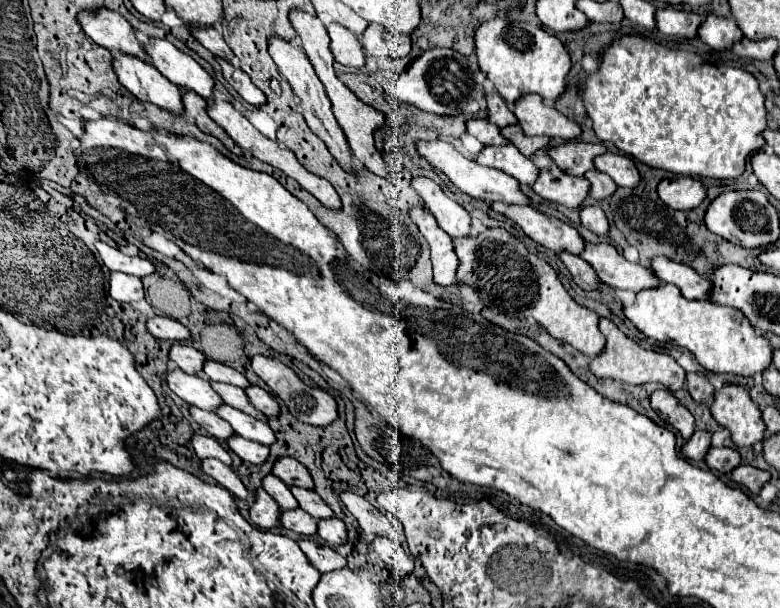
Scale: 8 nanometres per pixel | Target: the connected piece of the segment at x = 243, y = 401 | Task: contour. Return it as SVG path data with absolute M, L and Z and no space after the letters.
M210 383L210 385L212 385L212 389L216 389L216 393L220 393L222 401L224 401L226 405L230 405L230 407L234 407L234 409L240 409L240 411L252 415L252 417L262 419L262 421L266 421L266 415L260 413L260 411L256 411L256 409L248 403L248 397L246 397L246 393L244 393L240 387L232 387L232 385L226 385L226 383Z

